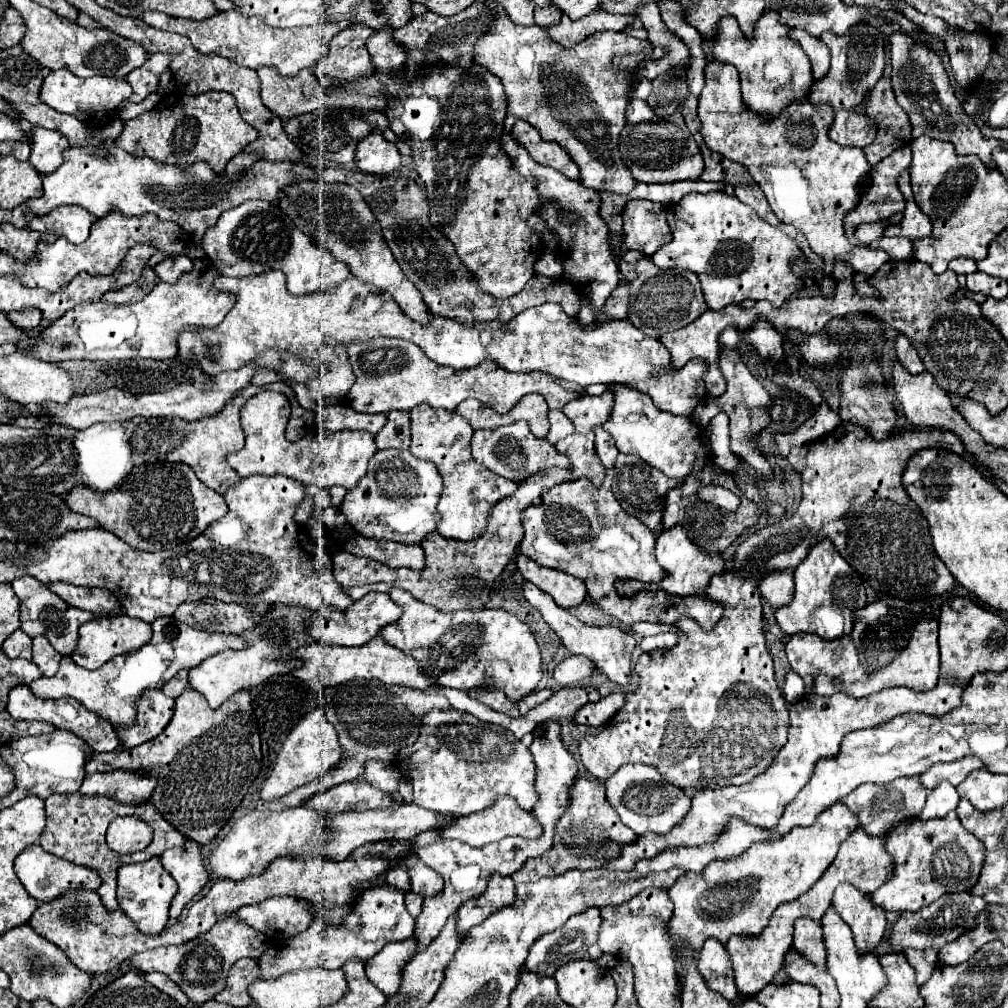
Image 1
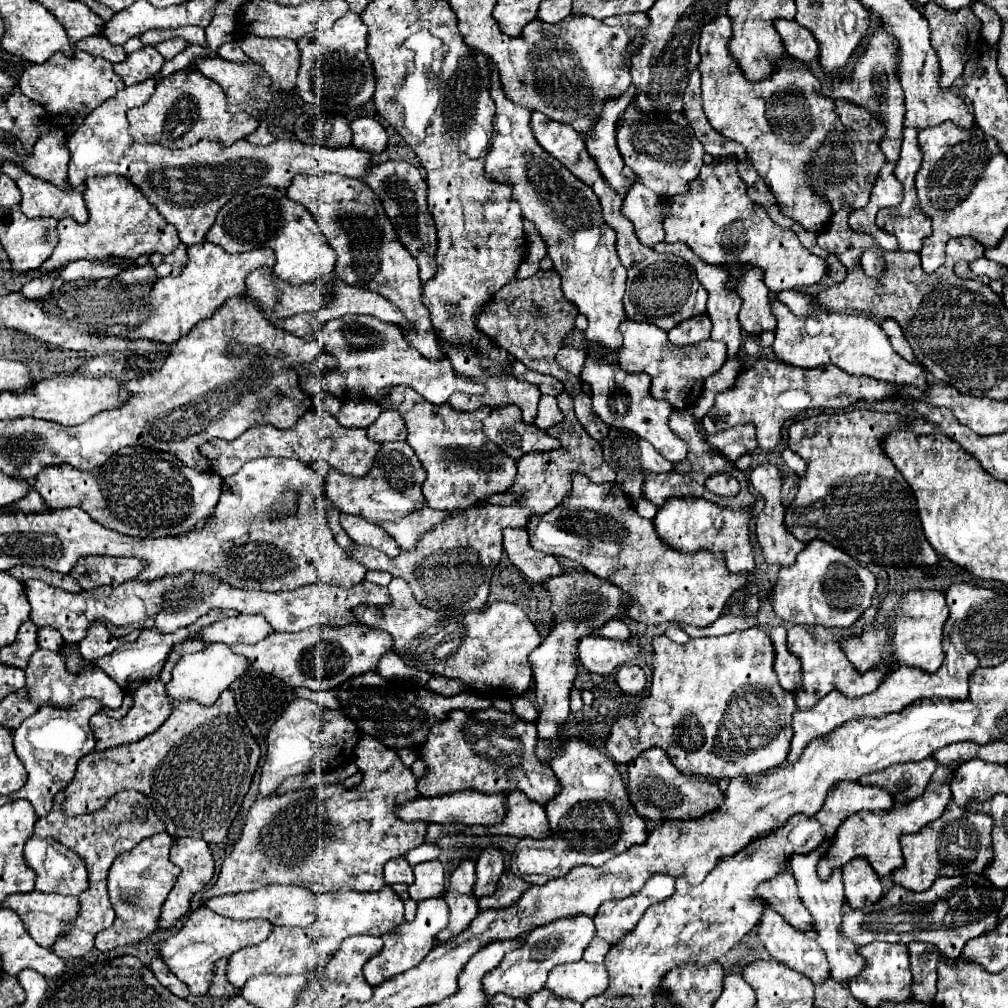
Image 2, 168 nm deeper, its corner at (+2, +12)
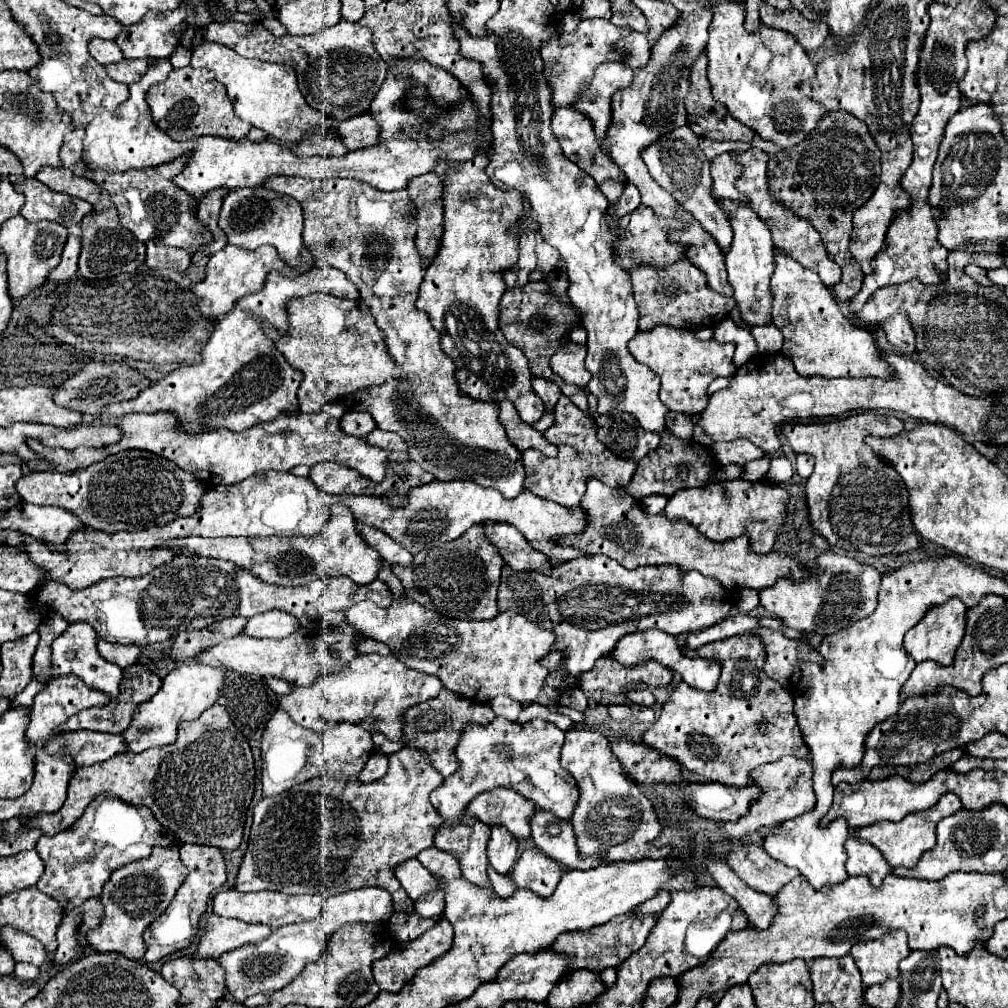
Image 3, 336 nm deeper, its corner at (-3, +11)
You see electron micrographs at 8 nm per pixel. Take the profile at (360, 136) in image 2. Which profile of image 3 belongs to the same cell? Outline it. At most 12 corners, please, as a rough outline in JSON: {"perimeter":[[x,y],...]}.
{"perimeter":[[371,115],[335,123],[349,151],[373,147],[379,125]]}

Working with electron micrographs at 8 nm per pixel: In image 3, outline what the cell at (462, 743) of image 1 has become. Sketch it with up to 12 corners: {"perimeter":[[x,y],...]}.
{"perimeter":[[533,719],[469,723],[457,773],[431,793],[443,819],[509,787],[569,819],[565,733]]}

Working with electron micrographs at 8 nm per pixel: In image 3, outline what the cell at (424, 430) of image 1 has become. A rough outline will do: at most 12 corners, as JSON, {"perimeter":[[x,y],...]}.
{"perimeter":[[273,177],[303,241],[369,305],[409,395],[355,409],[437,481],[523,491],[497,403],[459,395],[415,307],[405,191]]}

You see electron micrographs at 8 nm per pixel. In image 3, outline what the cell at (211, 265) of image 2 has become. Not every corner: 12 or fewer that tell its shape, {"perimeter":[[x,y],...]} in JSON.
{"perimeter":[[271,245],[209,257],[191,285],[201,315],[217,319],[257,293],[271,271],[295,275]]}

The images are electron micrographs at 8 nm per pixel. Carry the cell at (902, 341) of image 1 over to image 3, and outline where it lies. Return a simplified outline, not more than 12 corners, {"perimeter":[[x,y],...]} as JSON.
{"perimeter":[[897,313],[881,323],[887,341],[901,353],[915,351],[909,319]]}

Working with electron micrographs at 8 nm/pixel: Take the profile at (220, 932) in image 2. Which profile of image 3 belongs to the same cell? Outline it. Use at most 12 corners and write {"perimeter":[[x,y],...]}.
{"perimeter":[[211,915],[191,959],[259,943],[271,927]]}

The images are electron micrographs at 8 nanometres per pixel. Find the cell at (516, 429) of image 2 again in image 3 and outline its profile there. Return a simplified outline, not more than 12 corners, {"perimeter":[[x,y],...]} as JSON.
{"perimeter":[[511,401],[499,403],[499,421],[507,439],[523,453],[539,449],[557,455],[539,431],[517,417]]}

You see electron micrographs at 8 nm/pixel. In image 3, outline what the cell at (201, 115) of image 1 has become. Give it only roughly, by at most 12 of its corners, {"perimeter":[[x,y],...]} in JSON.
{"perimeter":[[173,69],[147,91],[153,123],[175,141],[247,137],[225,87]]}

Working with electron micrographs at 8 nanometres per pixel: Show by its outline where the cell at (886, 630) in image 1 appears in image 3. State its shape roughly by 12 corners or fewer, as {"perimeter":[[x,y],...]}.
{"perimeter":[[949,599],[907,631],[917,661],[949,665],[967,607]]}

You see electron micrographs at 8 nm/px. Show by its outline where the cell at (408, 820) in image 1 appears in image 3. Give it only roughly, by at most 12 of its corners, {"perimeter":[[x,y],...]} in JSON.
{"perimeter":[[513,789],[479,793],[463,817],[529,837],[533,801]]}

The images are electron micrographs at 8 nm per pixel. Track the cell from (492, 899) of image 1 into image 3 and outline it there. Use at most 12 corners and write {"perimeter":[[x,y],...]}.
{"perimeter":[[505,827],[491,829],[489,865],[507,875],[519,843]]}

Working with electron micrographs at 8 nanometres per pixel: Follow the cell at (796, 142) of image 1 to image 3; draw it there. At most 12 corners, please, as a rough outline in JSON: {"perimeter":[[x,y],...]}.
{"perimeter":[[717,1],[707,39],[715,101],[791,149],[825,117],[801,93],[815,65],[791,33],[747,33]]}

